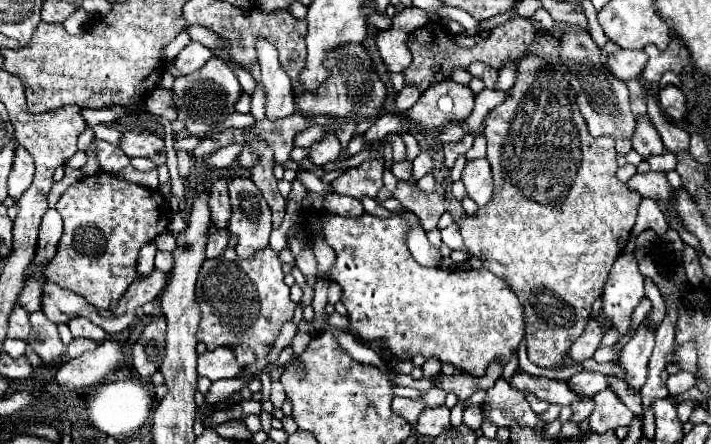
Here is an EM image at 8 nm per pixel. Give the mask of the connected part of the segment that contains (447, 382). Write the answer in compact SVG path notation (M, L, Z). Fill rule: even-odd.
M494 362L494 364L488 366L484 376L472 376L472 374L462 372L462 374L454 374L454 376L436 374L432 380L434 380L436 388L446 390L446 392L454 392L460 400L464 400L464 398L472 396L478 390L492 388L494 382L502 376L502 370L504 370L504 366L500 362Z

